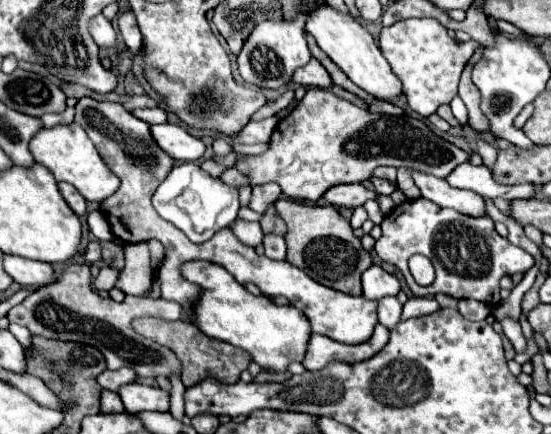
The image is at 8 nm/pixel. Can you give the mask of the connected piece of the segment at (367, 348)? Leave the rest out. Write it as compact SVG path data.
M378 324L370 340L366 340L362 344L356 344L356 346L348 346L348 344L340 344L332 338L326 338L326 336L320 336L320 334L312 332L310 340L308 340L306 356L302 360L302 366L306 370L320 370L330 360L348 360L348 362L368 360L370 356L380 352L382 346L386 346L388 336L390 336L390 330L382 324Z

